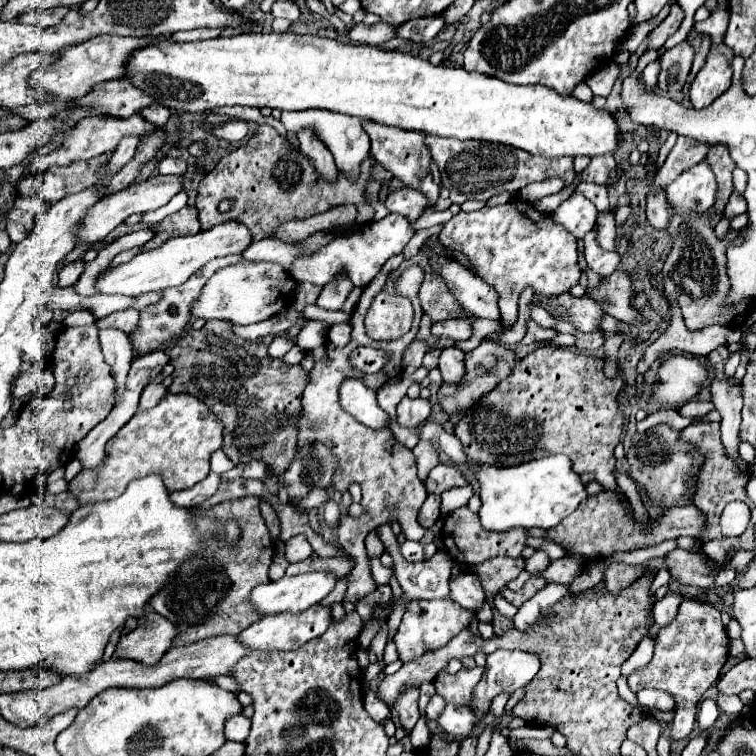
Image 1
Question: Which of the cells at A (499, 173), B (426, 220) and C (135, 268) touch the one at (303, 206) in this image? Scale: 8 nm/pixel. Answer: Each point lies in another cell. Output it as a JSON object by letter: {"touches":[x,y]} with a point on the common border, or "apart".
{"A":"apart","B":"apart","C":{"touches":[233,220]}}

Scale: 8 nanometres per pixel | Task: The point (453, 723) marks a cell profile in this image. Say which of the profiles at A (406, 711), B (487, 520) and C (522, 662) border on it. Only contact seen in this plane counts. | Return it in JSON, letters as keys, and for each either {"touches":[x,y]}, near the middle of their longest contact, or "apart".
{"A":"apart","B":"apart","C":{"touches":[474,714]}}

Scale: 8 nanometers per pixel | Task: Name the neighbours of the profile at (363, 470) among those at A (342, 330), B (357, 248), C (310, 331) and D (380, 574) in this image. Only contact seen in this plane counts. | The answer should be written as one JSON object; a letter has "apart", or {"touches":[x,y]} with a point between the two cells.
{"A":{"touches":[347,343]},"B":{"touches":[381,268]},"C":{"touches":[319,347]},"D":{"touches":[371,573]}}

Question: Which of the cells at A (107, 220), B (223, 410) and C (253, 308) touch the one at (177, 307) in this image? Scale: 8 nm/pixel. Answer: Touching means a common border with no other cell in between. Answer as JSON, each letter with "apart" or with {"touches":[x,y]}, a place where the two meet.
{"A":"apart","B":{"touches":[176,338]},"C":{"touches":[207,281]}}

